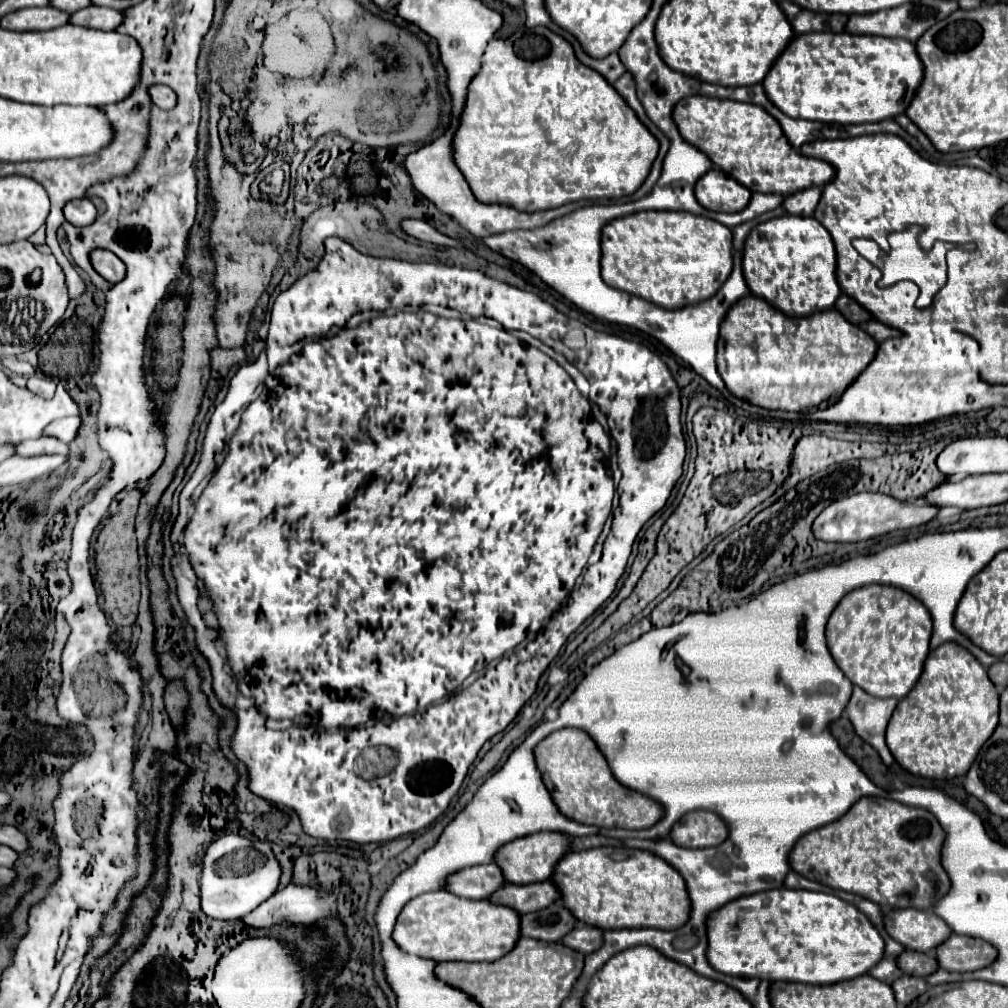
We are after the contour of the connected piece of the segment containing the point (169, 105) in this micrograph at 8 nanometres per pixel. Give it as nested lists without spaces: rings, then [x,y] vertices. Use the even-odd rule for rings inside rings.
[[[155,85],[155,87],[151,87],[149,95],[151,95],[151,99],[155,101],[155,105],[161,107],[161,109],[173,109],[173,107],[177,105],[177,95],[175,95],[175,91],[169,89],[169,87]]]

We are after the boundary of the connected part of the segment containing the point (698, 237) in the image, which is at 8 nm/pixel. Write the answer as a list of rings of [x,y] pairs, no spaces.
[[[639,211],[619,217],[603,227],[601,249],[601,277],[607,285],[665,309],[713,297],[733,267],[731,229],[687,211]]]

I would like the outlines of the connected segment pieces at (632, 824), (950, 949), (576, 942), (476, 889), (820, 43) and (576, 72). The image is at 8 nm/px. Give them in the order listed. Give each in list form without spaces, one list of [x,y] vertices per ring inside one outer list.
[[[559,729],[535,747],[535,761],[559,811],[579,823],[597,827],[647,829],[663,817],[663,805],[655,799],[621,785],[611,773],[603,753],[589,733],[581,729]]]
[[[953,933],[937,947],[937,959],[945,971],[967,973],[989,967],[997,959],[997,949],[983,939]]]
[[[581,925],[581,927],[575,927],[575,931],[571,931],[571,935],[567,935],[567,939],[563,943],[573,947],[575,951],[583,951],[589,955],[589,953],[601,949],[603,931],[593,925]]]
[[[489,863],[489,865],[467,867],[451,875],[451,879],[447,879],[447,891],[471,899],[487,899],[505,883],[507,881],[501,867],[497,863]]]
[[[795,35],[763,79],[767,97],[789,117],[823,123],[877,123],[907,111],[925,69],[915,43],[877,35]]]
[[[547,27],[521,29],[521,31],[513,33],[507,39],[491,39],[491,43],[487,45],[487,51],[483,55],[483,67],[479,69],[479,75],[471,81],[467,105],[465,105],[465,111],[463,111],[461,125],[457,129],[453,147],[455,147],[455,155],[453,155],[455,163],[461,169],[461,173],[465,175],[467,183],[471,185],[473,195],[479,201],[507,203],[507,205],[511,205],[519,211],[527,211],[527,213],[535,213],[535,211],[543,211],[543,209],[555,209],[555,207],[561,207],[565,203],[579,201],[579,199],[601,199],[601,197],[617,199],[617,197],[633,195],[643,185],[643,181],[647,179],[647,175],[651,171],[651,165],[653,165],[653,161],[657,159],[657,153],[659,153],[659,141],[639,121],[635,111],[617,93],[617,89],[603,75],[599,75],[591,67],[585,67],[575,57],[571,43],[567,39],[563,39],[561,35],[553,33]]]

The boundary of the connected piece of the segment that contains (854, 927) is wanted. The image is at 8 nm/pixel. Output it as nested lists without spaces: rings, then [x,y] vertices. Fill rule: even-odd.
[[[771,889],[727,903],[707,919],[711,967],[737,977],[833,985],[867,975],[885,955],[885,941],[851,903],[805,889]]]

